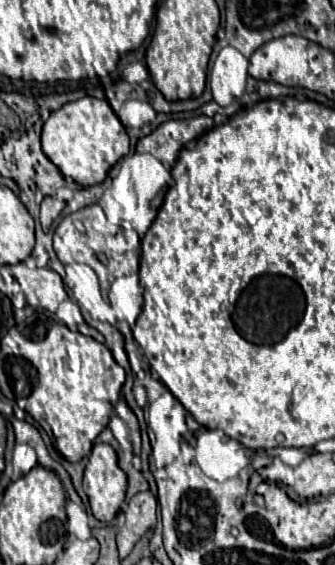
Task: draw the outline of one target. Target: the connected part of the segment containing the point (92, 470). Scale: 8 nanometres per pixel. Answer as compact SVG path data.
M95 443L85 467L83 489L89 499L91 513L99 521L111 521L125 501L127 475L119 467L117 453L107 443Z

